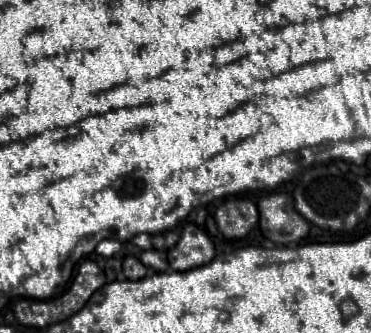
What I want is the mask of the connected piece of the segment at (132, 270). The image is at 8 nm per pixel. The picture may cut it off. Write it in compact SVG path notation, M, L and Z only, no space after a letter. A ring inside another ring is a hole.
M126 257L124 265L122 265L122 271L124 271L126 279L130 279L130 281L138 281L138 279L146 277L146 273L148 273L148 269L136 257Z

